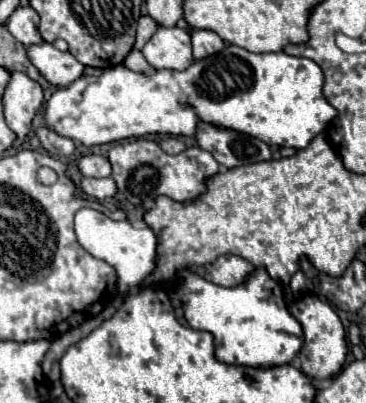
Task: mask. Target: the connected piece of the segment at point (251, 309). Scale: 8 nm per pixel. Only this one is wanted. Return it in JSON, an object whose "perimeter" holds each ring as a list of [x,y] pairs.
{"perimeter":[[[256,269],[256,273],[246,283],[242,283],[238,287],[230,287],[230,289],[214,285],[198,275],[192,275],[190,271],[180,273],[180,277],[174,284],[179,286],[169,286],[168,290],[175,293],[170,295],[172,305],[175,308],[180,305],[184,309],[184,317],[192,329],[210,331],[214,335],[214,347],[216,347],[218,361],[230,363],[230,365],[238,363],[238,365],[246,365],[246,367],[274,367],[274,365],[290,363],[300,353],[302,327],[286,309],[282,285],[278,281],[274,281],[270,275],[266,275],[266,271]]]}

